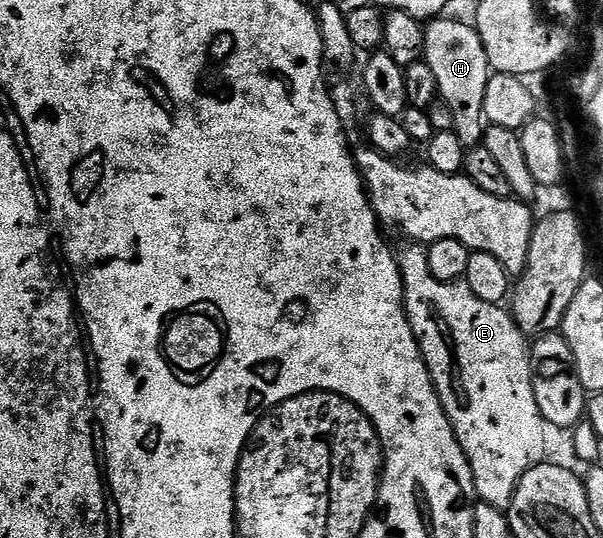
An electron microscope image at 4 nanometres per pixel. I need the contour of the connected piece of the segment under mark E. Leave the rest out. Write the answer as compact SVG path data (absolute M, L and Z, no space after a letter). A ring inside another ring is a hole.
M420 244L407 245L398 250L398 261L410 328L418 340L442 408L458 436L458 444L462 444L462 452L466 452L468 457L476 485L475 497L486 504L494 504L494 508L507 511L512 505L516 485L530 468L545 461L544 449L548 446L548 438L544 435L546 423L538 412L538 400L534 400L529 339L503 305L495 306L486 304L486 300L478 300L478 296L470 292L467 282L434 280L427 249Z

